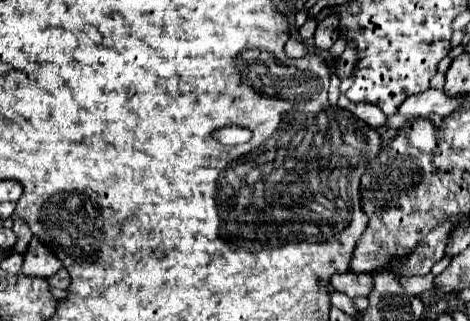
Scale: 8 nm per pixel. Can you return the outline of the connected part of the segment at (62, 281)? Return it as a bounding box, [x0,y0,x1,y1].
[47,268,71,288]

